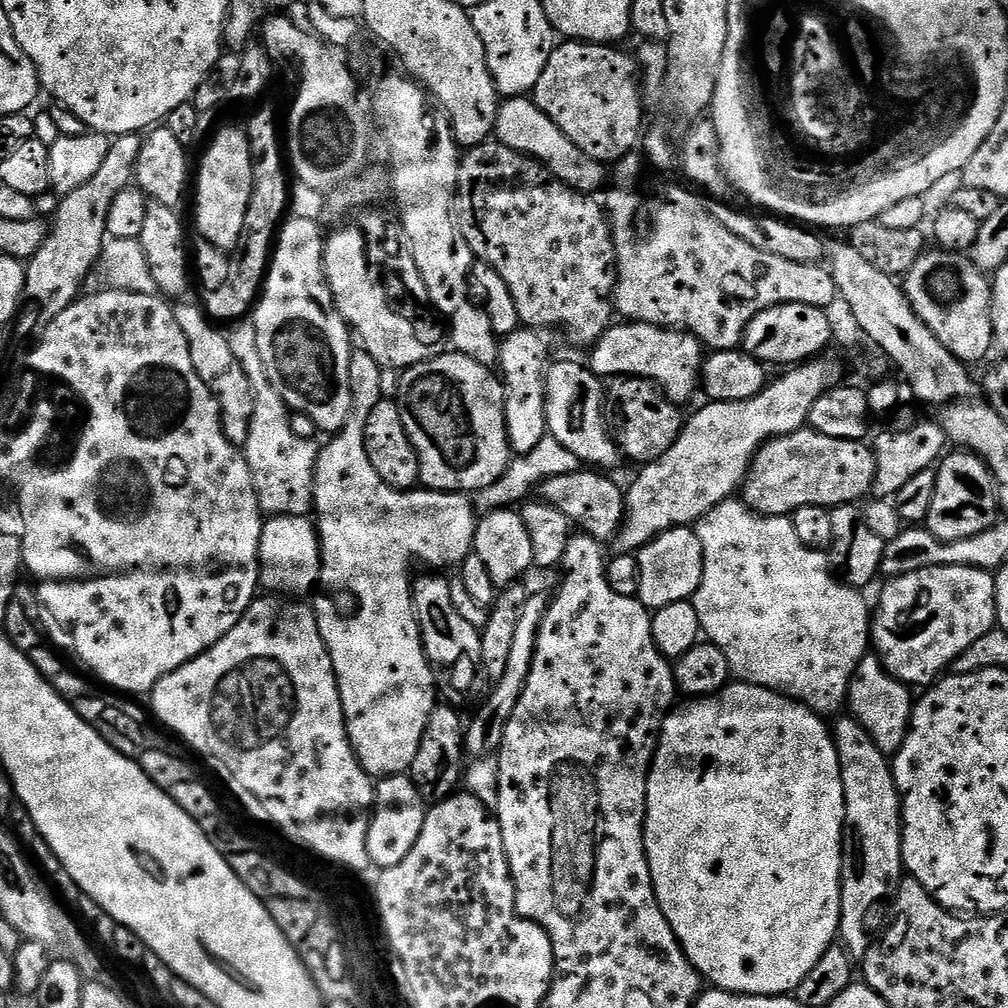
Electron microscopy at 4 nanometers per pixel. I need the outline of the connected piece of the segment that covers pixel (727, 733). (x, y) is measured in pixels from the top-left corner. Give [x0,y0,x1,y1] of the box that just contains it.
[644,682,846,996]

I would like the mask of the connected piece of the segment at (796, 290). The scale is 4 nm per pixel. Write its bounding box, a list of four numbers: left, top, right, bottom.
[602,154,838,352]

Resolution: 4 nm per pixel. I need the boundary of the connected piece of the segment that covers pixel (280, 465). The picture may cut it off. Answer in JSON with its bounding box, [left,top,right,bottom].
[226,318,317,517]

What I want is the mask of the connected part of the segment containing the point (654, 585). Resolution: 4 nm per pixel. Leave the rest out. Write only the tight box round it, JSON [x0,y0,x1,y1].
[636,527,704,610]

